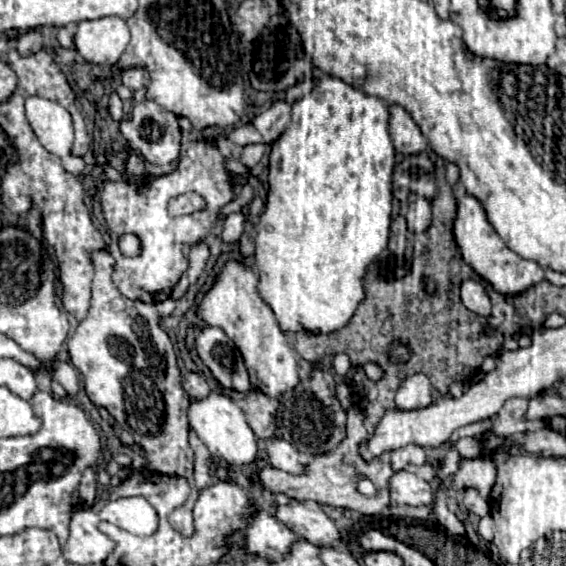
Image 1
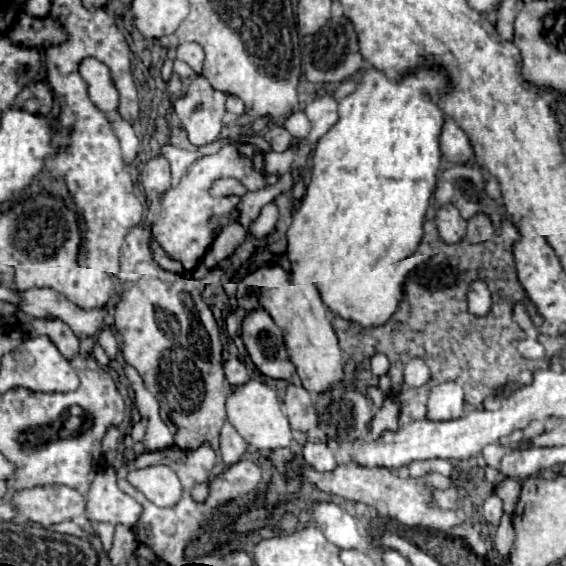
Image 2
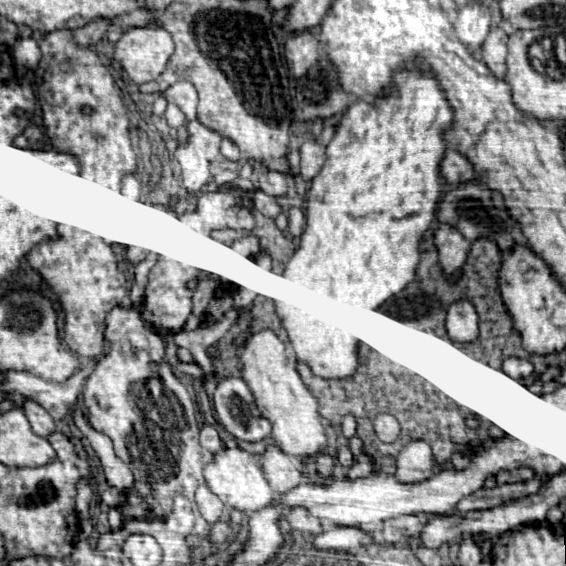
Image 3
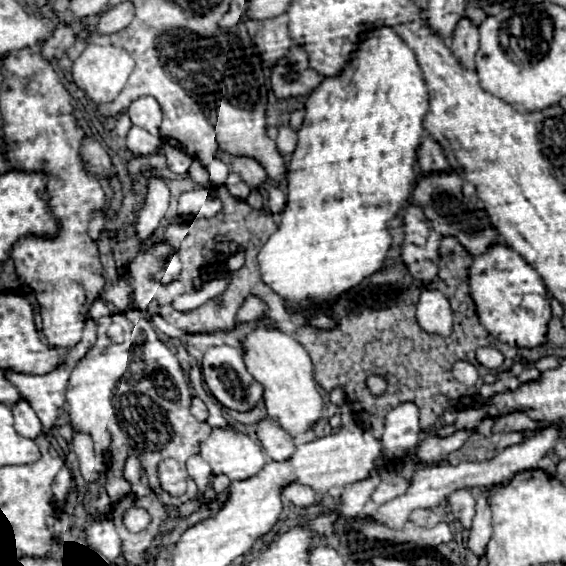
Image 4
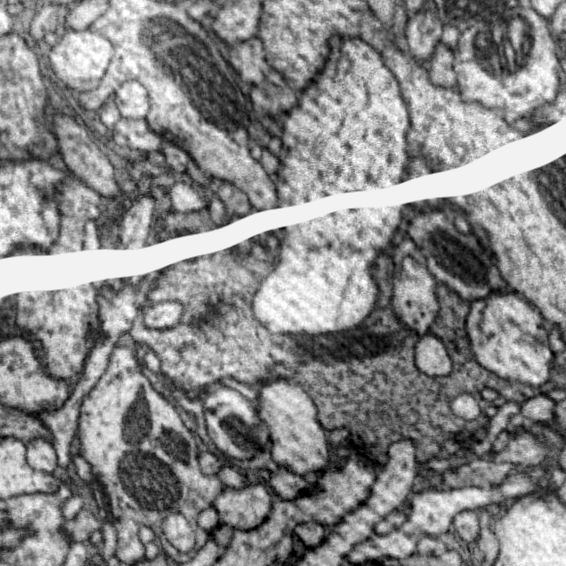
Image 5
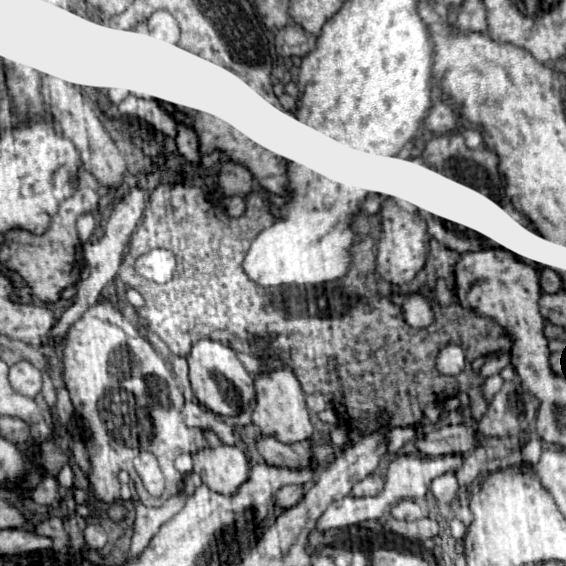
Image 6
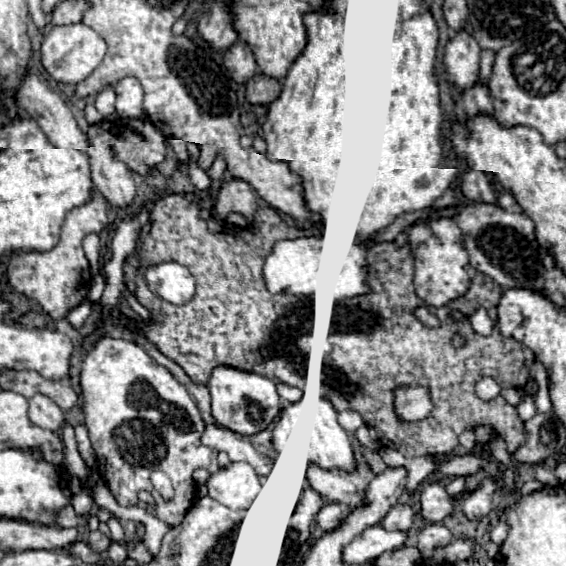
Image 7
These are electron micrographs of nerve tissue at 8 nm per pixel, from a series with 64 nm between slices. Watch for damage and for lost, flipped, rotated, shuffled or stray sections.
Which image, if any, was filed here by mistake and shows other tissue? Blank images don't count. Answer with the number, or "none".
none

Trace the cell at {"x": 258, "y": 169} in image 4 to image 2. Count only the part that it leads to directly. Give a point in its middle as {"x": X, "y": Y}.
{"x": 279, "y": 138}

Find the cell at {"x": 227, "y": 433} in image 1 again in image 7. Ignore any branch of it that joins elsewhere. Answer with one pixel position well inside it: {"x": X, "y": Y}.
{"x": 234, "y": 485}

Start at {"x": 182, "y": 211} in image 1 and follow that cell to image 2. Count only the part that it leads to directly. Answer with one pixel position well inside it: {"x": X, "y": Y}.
{"x": 225, "y": 188}

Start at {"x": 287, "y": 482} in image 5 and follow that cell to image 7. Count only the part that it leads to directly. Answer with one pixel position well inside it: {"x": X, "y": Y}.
{"x": 335, "y": 486}

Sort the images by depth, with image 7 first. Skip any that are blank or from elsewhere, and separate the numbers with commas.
7, 6, 5, 4, 3, 2, 1

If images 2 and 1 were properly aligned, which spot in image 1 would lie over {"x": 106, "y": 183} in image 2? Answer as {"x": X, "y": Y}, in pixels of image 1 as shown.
{"x": 69, "y": 220}

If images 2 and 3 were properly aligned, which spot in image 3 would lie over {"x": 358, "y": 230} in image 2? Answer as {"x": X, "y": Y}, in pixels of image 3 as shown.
{"x": 354, "y": 267}

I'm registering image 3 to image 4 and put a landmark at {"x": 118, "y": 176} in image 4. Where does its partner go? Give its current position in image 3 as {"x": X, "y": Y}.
{"x": 155, "y": 154}

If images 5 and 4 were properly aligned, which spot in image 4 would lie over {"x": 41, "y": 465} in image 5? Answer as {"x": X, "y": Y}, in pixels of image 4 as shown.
{"x": 28, "y": 434}

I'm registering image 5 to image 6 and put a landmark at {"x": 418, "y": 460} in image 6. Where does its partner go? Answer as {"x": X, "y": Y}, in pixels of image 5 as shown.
{"x": 438, "y": 494}

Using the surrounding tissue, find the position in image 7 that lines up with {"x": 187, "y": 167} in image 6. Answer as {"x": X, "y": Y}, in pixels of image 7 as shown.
{"x": 187, "y": 177}

